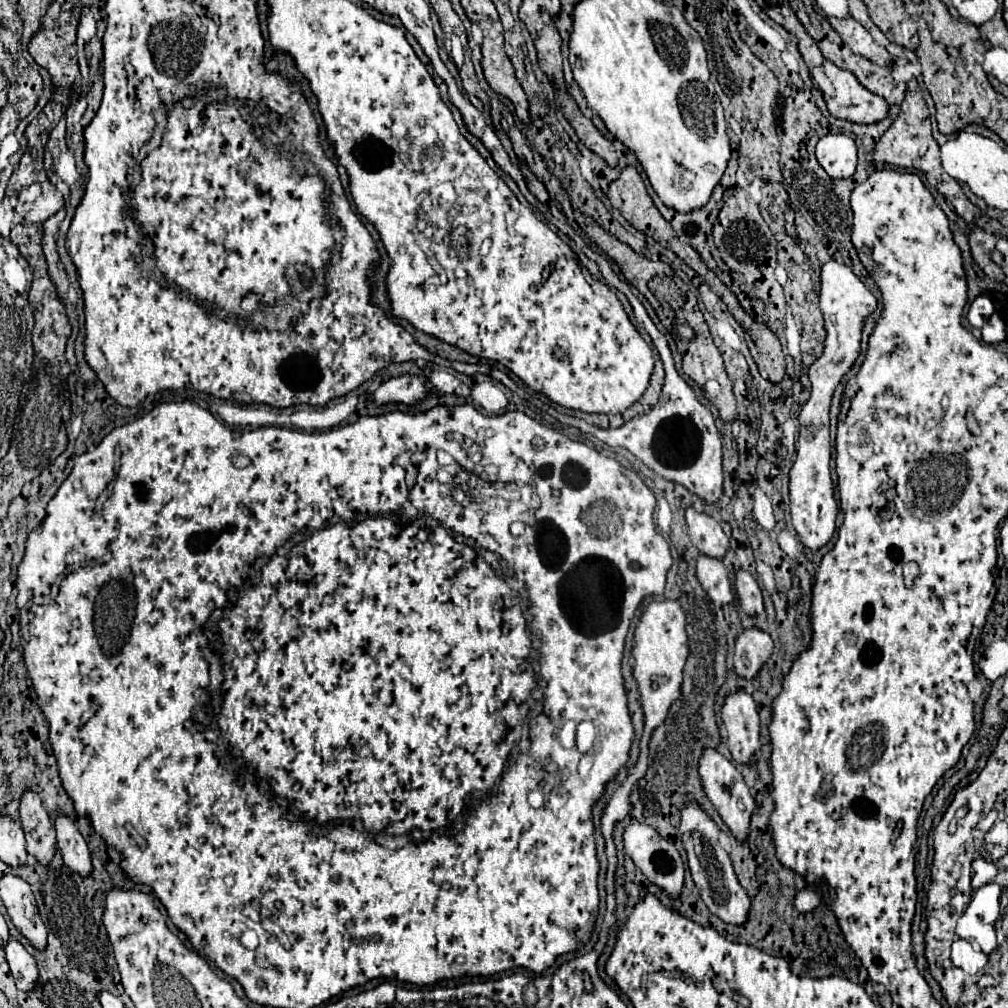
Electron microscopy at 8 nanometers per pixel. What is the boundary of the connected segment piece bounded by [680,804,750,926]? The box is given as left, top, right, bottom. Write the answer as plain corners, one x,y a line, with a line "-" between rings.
688,804
682,808
680,834
682,834
686,854
688,854
688,868
692,872
692,880
694,880
696,888
700,890
700,898
704,900
708,910
726,924
742,926
750,912
750,898
748,898
746,890
742,890
740,882
734,874
732,860
730,860
728,852
718,844
720,830
714,824
714,820
708,818
700,806

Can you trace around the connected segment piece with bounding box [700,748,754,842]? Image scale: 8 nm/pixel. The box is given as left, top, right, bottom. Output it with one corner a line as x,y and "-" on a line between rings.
706,748
702,758
700,758
700,778
702,778
702,786
704,786
712,806
716,808
716,812
720,814
724,824
730,828
730,834
736,840
744,842
746,834
750,830
750,816
752,816
752,810
754,810
754,798
750,796
750,790
744,784
738,768
728,758
724,758
720,752
716,752
712,748

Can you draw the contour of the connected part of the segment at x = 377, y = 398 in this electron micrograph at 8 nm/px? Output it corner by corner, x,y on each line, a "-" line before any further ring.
396,376
386,382
382,382
376,392
374,392
374,402
376,404
386,404
386,402
404,402
404,404
416,404
428,394
426,386
418,376

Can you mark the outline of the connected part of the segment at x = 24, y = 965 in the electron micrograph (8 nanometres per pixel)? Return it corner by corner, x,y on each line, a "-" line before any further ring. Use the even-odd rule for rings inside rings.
10,940
4,946
4,952
6,952
6,960
10,964
12,976
16,978
16,986
22,992
34,990
38,986
38,966
36,966
36,960
32,958
32,954
28,954
26,948
16,940

